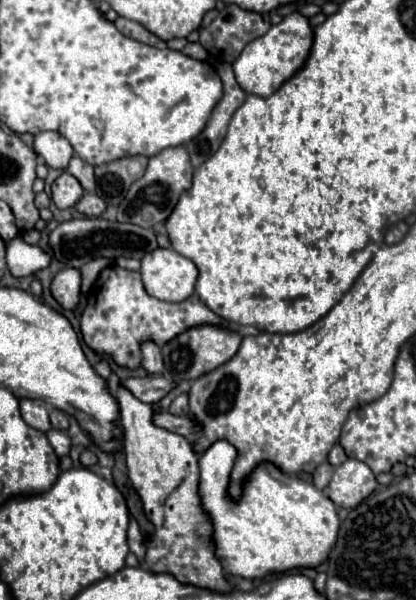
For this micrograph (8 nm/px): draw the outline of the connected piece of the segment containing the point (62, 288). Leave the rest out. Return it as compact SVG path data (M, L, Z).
M63 269L57 273L57 277L51 283L51 295L65 311L71 311L79 303L79 287L81 287L79 271Z

